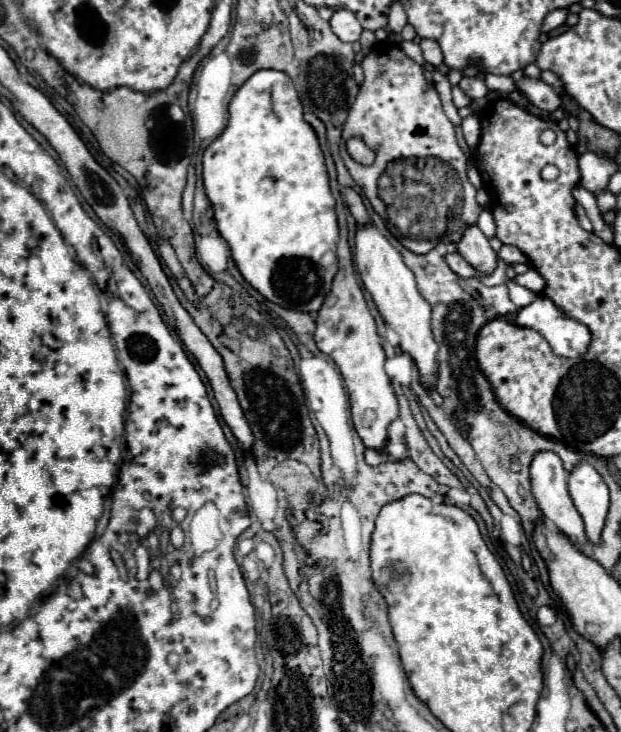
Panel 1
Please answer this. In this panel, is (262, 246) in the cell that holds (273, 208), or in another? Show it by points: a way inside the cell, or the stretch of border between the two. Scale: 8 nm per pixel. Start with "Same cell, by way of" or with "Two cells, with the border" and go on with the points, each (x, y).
Same cell, by way of (270, 225), (260, 240)

